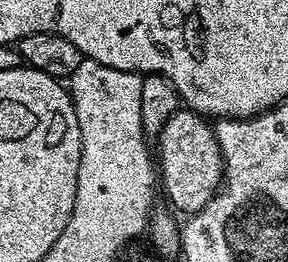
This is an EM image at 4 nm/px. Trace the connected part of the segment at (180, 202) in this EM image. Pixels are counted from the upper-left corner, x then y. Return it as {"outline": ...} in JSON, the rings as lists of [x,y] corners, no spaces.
{"outline":[[[179,108],[171,116],[171,120],[163,124],[163,132],[156,139],[155,154],[159,159],[160,185],[161,182],[165,185],[165,192],[174,206],[172,209],[182,210],[185,216],[198,214],[217,195],[223,185],[225,177],[223,156],[217,143],[216,129],[208,124],[210,125],[194,110]]]}

